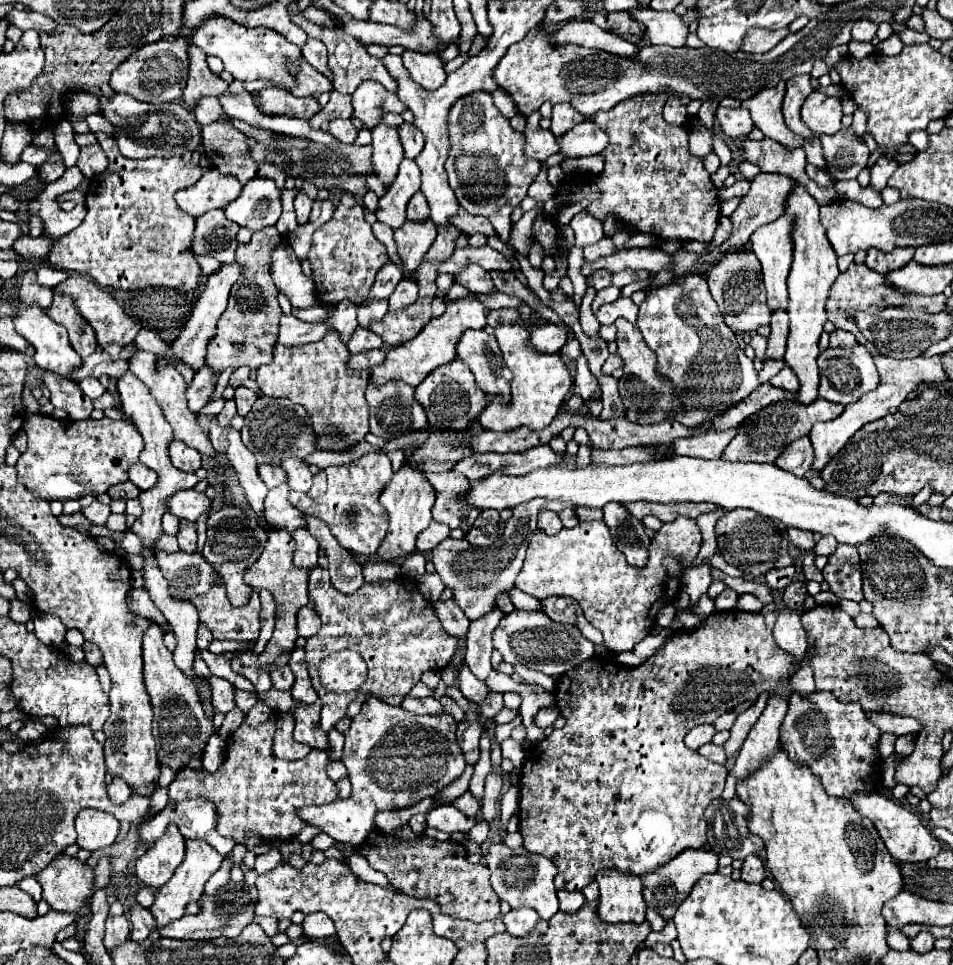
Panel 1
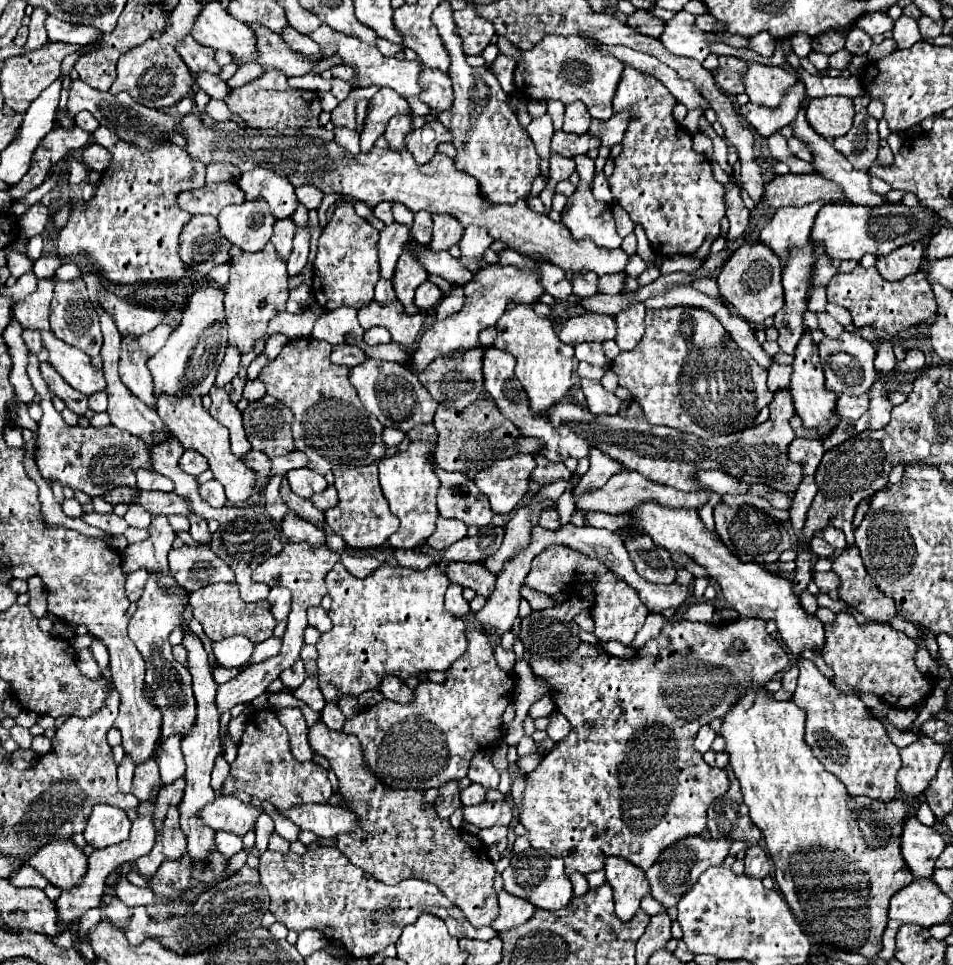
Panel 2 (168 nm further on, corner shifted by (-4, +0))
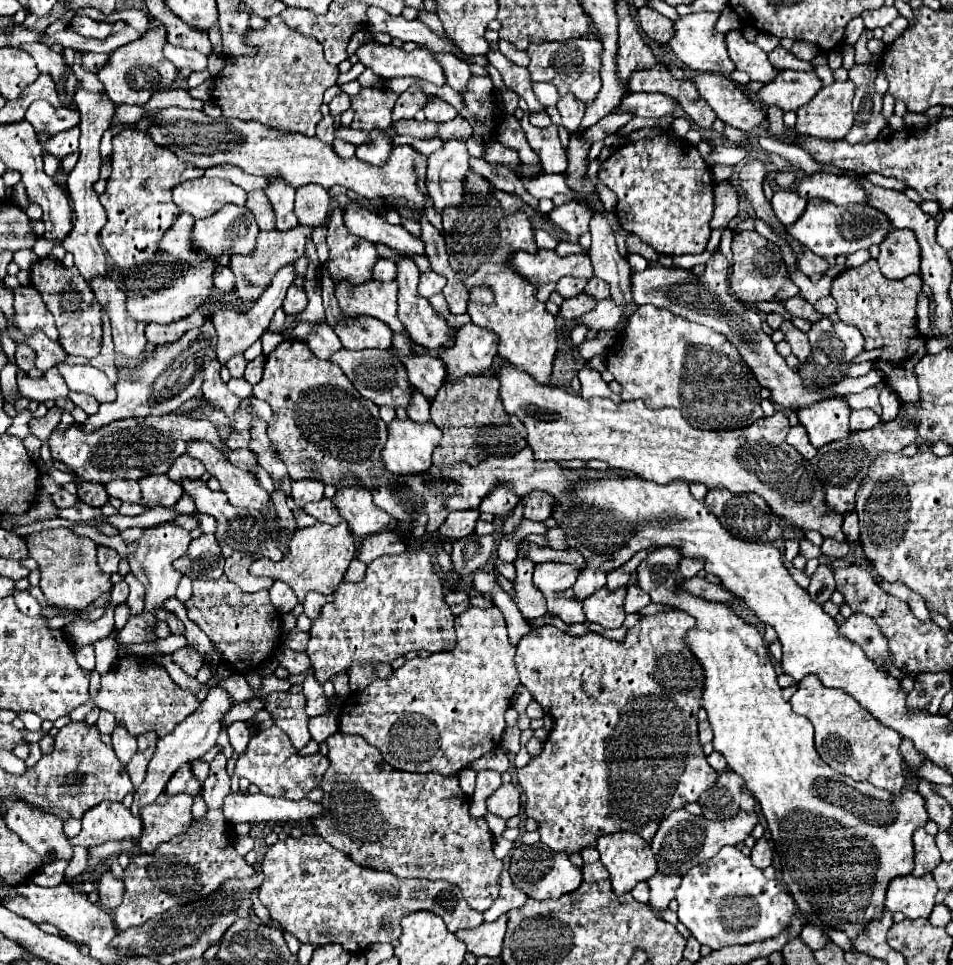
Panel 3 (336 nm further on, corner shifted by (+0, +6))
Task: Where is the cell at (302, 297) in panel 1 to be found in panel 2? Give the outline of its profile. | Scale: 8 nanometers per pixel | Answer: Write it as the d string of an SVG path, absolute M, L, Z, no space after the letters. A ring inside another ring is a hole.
M281 219L281 221L275 223L275 231L273 231L273 237L271 237L271 243L273 243L277 255L285 263L287 263L287 257L291 255L293 231L295 231L295 223L291 219Z

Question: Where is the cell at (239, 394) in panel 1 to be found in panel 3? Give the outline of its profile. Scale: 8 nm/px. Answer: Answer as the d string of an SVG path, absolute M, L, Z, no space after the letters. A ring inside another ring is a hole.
M259 355L259 357L255 357L253 361L249 361L247 363L247 369L245 369L245 379L251 383L251 385L255 385L255 383L259 383L261 381L261 375L263 375L263 365L265 365L265 355Z

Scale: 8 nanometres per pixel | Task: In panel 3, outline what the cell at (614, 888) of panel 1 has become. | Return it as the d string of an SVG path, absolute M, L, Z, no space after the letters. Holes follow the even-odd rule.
M619 831L597 839L597 851L607 867L617 895L629 893L639 881L647 881L657 871L655 855L637 833Z

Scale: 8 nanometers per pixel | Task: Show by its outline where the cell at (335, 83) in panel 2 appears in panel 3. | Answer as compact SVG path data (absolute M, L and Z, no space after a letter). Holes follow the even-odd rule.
M347 93L337 95L337 97L329 103L329 111L331 111L333 117L335 117L335 115L341 115L341 113L347 111L347 109L349 109L349 95L347 95Z

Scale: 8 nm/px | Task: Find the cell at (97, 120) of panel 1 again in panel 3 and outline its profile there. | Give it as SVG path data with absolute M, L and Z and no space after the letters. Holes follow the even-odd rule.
M33 101L25 113L25 119L35 127L35 131L55 135L77 125L79 113L67 107L53 107L49 101Z

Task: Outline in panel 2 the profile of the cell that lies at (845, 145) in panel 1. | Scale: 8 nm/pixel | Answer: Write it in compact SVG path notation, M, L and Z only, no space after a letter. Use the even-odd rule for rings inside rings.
M867 111L857 113L849 133L833 139L833 147L839 149L857 171L867 173L869 167L873 165L873 159L877 157L879 147L877 121L869 117Z

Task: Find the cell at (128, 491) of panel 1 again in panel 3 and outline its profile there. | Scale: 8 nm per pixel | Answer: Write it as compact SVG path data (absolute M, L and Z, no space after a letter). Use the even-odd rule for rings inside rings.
M79 481L77 495L83 503L87 503L91 507L103 507L109 501L109 495L105 493L103 485L97 485L97 483L91 483L91 481Z

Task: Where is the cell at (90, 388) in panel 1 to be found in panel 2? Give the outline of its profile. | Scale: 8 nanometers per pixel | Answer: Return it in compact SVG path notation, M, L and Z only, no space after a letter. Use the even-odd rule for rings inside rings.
M99 391L99 393L89 395L89 409L95 411L95 413L105 411L107 409L107 393L105 391Z

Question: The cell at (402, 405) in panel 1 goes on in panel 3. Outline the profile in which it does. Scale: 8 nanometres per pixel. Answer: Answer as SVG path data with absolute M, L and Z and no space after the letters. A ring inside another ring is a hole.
M339 349L337 353L331 355L333 363L341 367L341 371L347 375L347 379L355 385L355 389L369 401L389 407L407 407L409 405L409 393L413 393L413 385L407 379L407 373L397 361L397 357L391 351L381 351L381 349L365 349L365 351L349 351L349 349Z

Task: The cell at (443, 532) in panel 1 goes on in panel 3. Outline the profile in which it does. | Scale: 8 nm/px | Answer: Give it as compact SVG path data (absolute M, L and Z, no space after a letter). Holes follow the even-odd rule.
M451 511L447 521L439 527L439 533L449 539L461 539L475 531L475 523L479 519L479 511Z

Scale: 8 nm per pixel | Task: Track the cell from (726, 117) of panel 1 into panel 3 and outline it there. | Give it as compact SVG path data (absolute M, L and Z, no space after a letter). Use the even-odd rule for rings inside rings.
M781 71L757 97L763 105L779 105L783 111L797 111L809 103L821 87L823 83L815 71Z

